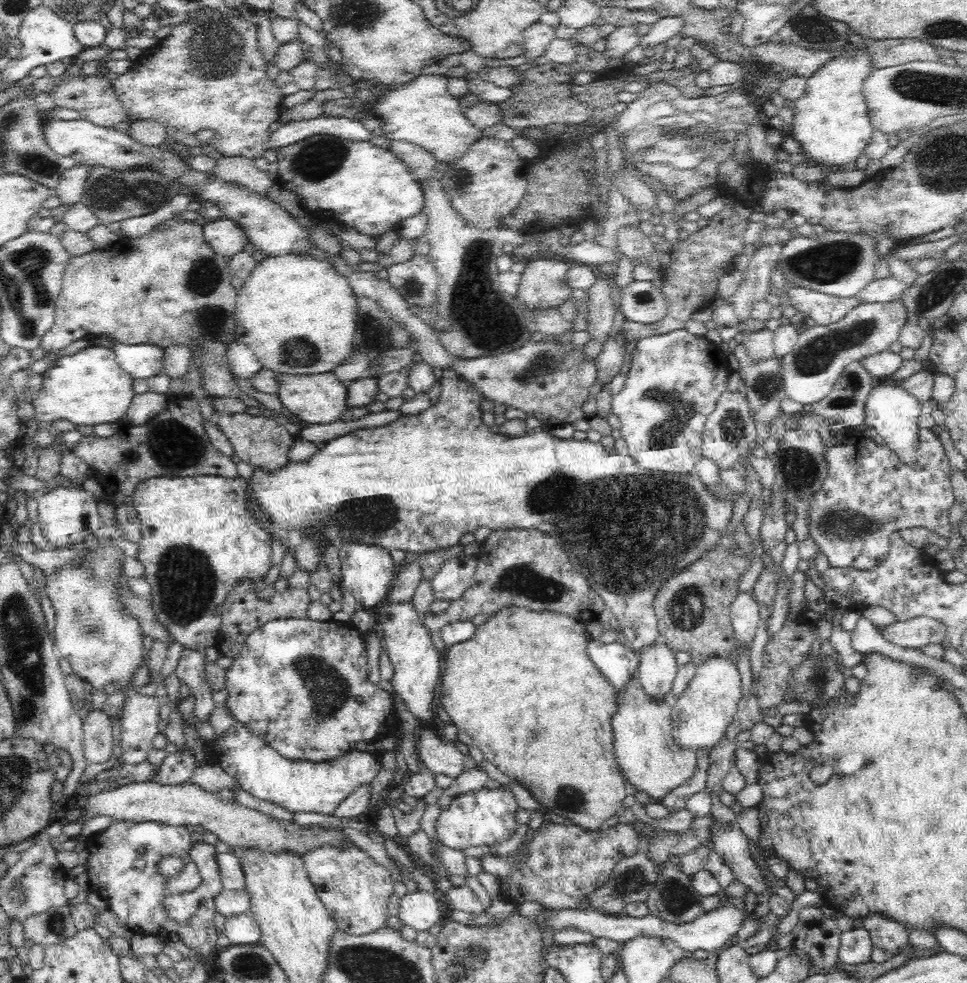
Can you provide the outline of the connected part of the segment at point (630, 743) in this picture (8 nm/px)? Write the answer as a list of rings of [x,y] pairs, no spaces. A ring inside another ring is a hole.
[[[632,677],[626,692],[618,694],[618,708],[616,714],[612,716],[617,764],[632,788],[647,792],[652,800],[655,798],[661,801],[664,796],[686,783],[696,773],[698,764],[696,754],[678,748],[673,739],[672,702],[653,700],[644,691],[638,677]]]

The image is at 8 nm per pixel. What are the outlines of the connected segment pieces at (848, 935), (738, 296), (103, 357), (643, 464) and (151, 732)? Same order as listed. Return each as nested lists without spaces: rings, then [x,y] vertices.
[[[854,927],[841,934],[839,946],[839,963],[856,966],[871,962],[870,955],[874,948],[870,933],[866,928]]]
[[[763,245],[752,256],[744,281],[730,300],[739,322],[750,316],[755,302],[766,299],[771,284],[771,270],[777,267],[782,251],[783,245]]]
[[[89,346],[81,352],[76,352],[72,356],[59,356],[52,361],[51,365],[43,372],[43,384],[32,401],[35,408],[34,419],[46,421],[48,423],[56,420],[68,420],[72,424],[85,424],[94,426],[95,424],[108,424],[120,420],[126,415],[132,399],[135,397],[132,388],[133,378],[115,360],[115,353],[111,348],[104,346]]]
[[[676,329],[638,341],[633,357],[626,384],[614,396],[610,410],[621,422],[621,436],[627,443],[629,454],[640,468],[668,475],[687,475],[695,470],[695,464],[703,456],[701,433],[719,396],[726,391],[728,377],[733,371],[728,365],[727,354],[704,335],[697,336],[686,329]]]
[[[128,690],[125,696],[120,728],[122,760],[136,765],[147,760],[153,740],[159,734],[159,703],[155,697],[136,694],[136,690]]]

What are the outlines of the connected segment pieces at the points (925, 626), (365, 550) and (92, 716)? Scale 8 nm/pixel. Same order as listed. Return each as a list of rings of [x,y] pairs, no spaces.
[[[917,616],[915,619],[910,619],[900,622],[893,622],[889,626],[884,626],[884,630],[878,629],[878,633],[888,640],[888,642],[907,649],[917,649],[927,644],[940,644],[944,638],[944,623],[936,619],[930,619],[926,616]]]
[[[350,540],[339,546],[343,588],[348,588],[359,604],[369,609],[376,609],[378,602],[383,603],[389,594],[394,580],[394,563],[390,557],[390,550],[380,545],[360,544]]]
[[[93,710],[83,720],[84,755],[88,765],[107,762],[112,756],[112,721],[108,714]]]

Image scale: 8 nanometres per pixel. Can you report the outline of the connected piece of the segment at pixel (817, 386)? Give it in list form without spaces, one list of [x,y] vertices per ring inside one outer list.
[[[900,298],[885,303],[861,302],[842,320],[826,326],[816,325],[800,333],[794,349],[780,363],[785,396],[803,405],[822,400],[846,365],[858,364],[862,358],[889,350],[890,345],[899,340],[900,330],[908,322],[908,313]]]

